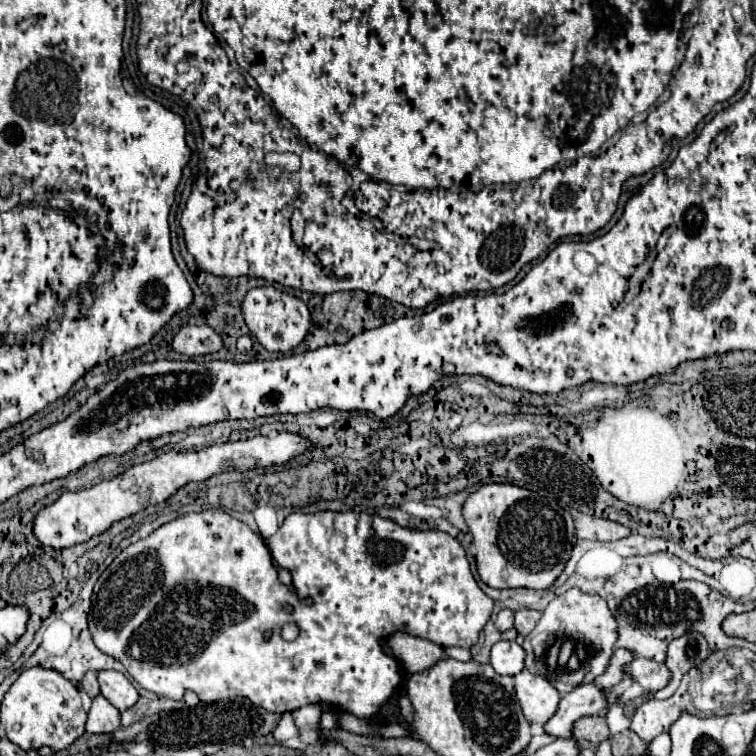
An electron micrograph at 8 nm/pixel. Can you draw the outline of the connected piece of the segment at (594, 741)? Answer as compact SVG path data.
M588 716L576 722L576 738L588 742L590 746L598 746L608 738L608 724L604 716Z

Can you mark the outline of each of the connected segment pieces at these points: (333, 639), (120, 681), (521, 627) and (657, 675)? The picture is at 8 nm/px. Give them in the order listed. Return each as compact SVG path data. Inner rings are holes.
M218 508L218 510L206 510L206 512L198 512L198 514L196 514L196 512L190 512L190 514L186 514L186 516L180 516L180 518L172 520L172 522L160 526L158 530L154 530L148 538L138 540L136 544L130 544L128 548L124 548L124 550L114 558L114 562L102 572L102 576L98 578L98 582L96 582L96 586L94 586L92 608L90 608L90 616L88 616L88 626L90 626L90 632L92 632L94 644L96 644L102 652L106 652L106 654L110 654L112 658L120 660L120 662L126 666L126 670L130 672L130 676L132 676L142 688L146 688L146 690L150 690L150 692L154 692L154 694L158 694L158 696L168 696L168 698L172 698L172 700L182 700L182 694L184 694L186 688L194 690L202 702L216 702L216 700L226 700L226 698L232 698L232 696L246 696L246 698L250 698L254 704L266 708L268 712L278 712L278 714L292 712L292 710L296 710L296 708L300 708L300 706L306 706L306 704L332 704L332 706L338 706L338 708L344 710L344 712L350 712L350 714L354 714L354 716L358 716L358 718L364 718L364 720L372 722L372 720L374 720L374 714L378 714L380 706L386 704L386 700L394 694L394 690L396 690L396 688L400 686L400 682L402 682L402 676L400 676L400 664L398 664L398 660L396 660L396 658L388 652L388 648L386 648L386 640L388 640L388 636L390 636L392 632L400 630L400 632L406 632L406 634L412 634L412 636L420 636L420 638L432 640L432 642L436 642L436 644L440 644L440 646L462 646L462 648L470 648L472 644L476 644L480 630L486 626L486 622L488 622L488 618L490 618L490 614L492 614L492 606L494 606L492 598L486 596L486 594L480 590L480 586L476 584L476 580L474 580L474 576L472 576L472 572L470 572L470 564L468 564L468 558L466 558L464 548L462 548L460 542L458 542L456 538L452 538L450 534L444 534L444 532L438 532L438 530L430 530L430 532L408 530L408 528L398 526L398 524L392 522L392 520L386 520L386 518L380 518L380 516L368 516L368 514L362 514L362 512L316 512L316 514L300 514L300 512L292 512L290 516L286 516L286 520L284 520L284 524L278 528L278 532L276 532L274 536L270 536L270 538L264 542L264 538L262 538L260 534L252 532L244 522L236 520L234 516L230 516L228 512L224 512L224 510ZM272 558L276 560L276 564L280 564L280 568L290 570L290 574L292 574L292 584L294 584L294 588L296 588L296 594L298 594L300 598L312 598L312 604L310 604L310 606L308 606L308 604L302 604L298 596L296 596L296 598L288 598L288 586L280 584L280 580L278 580L278 570L276 570ZM288 622L294 622L294 624L298 626L298 630L300 630L300 636L298 636L296 640L292 640L292 642L286 642L286 640L280 636L282 626L288 624ZM266 630L272 630L272 638L270 638L270 640L264 640L264 632L266 632Z
M102 670L98 674L98 680L100 680L100 690L102 690L102 696L112 704L116 706L120 712L132 708L140 694L136 692L136 688L132 686L132 682L122 674L122 672L116 672L116 670Z
M522 608L522 610L518 610L516 614L514 614L514 628L518 630L518 634L522 634L522 636L526 636L526 634L530 634L532 630L534 630L534 626L538 624L538 620L540 620L540 612L538 610L528 610L528 608Z
M634 656L632 662L624 664L624 672L628 672L628 676L632 676L632 680L636 680L646 692L656 692L670 680L670 670L666 664L638 656Z

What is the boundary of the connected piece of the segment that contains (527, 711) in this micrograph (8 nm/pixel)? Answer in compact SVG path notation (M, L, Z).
M522 670L514 676L514 688L516 698L522 706L522 714L530 724L546 724L552 718L552 714L558 708L560 694L546 678Z

